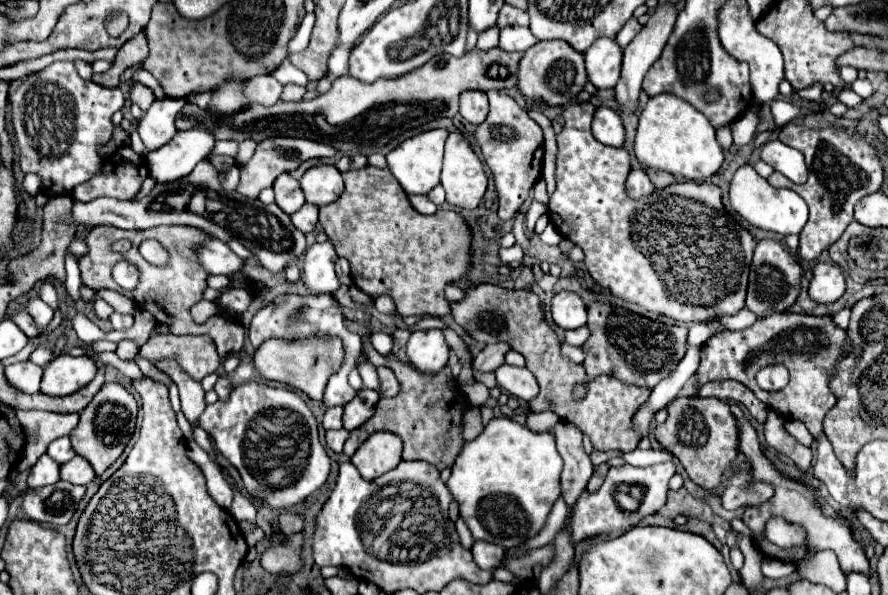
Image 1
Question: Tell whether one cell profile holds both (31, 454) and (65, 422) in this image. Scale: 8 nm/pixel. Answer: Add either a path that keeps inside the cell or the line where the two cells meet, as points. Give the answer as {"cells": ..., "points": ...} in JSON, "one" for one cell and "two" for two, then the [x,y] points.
{"cells":"one","points":[[39,447]]}

